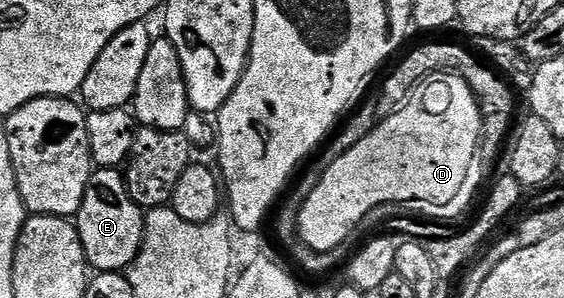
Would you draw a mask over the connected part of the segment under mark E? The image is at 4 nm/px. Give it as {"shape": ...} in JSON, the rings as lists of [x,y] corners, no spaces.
{"shape":[[[98,169],[90,178],[86,196],[76,216],[86,261],[95,272],[125,272],[134,264],[145,241],[146,215],[130,195],[125,174],[118,169]]]}

